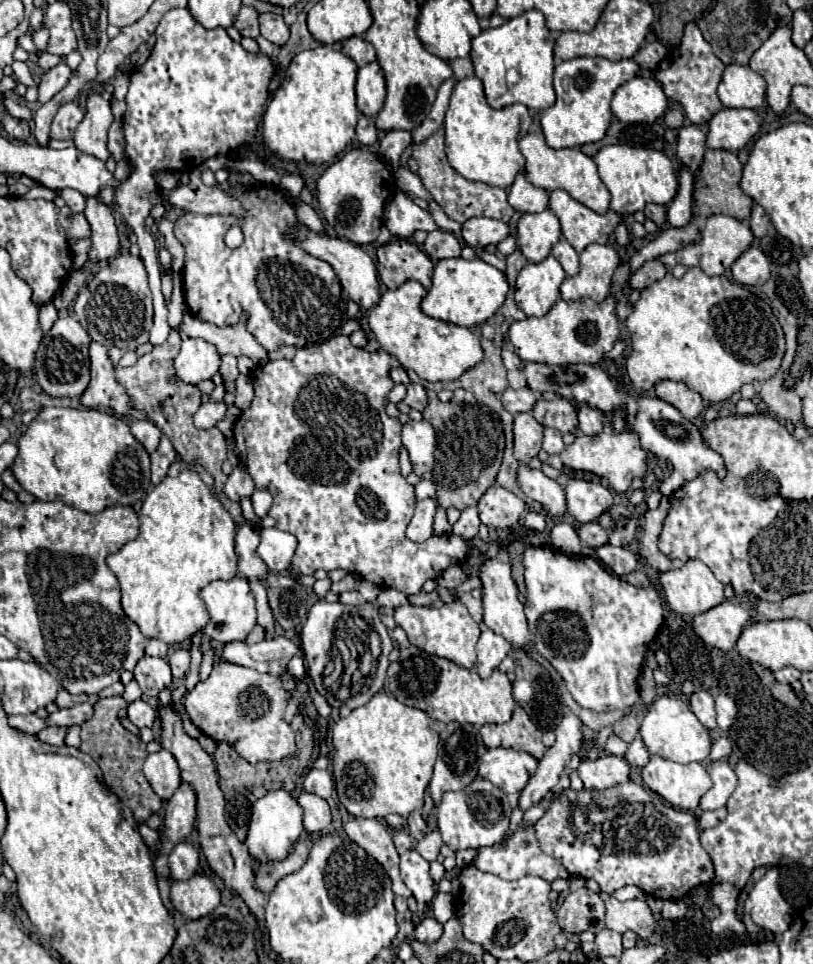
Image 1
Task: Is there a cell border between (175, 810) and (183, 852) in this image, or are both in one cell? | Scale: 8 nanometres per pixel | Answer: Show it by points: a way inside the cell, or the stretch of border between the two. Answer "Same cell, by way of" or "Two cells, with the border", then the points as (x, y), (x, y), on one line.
Two cells, with the border (169, 877), (168, 855), (174, 848), (174, 845), (187, 840)

